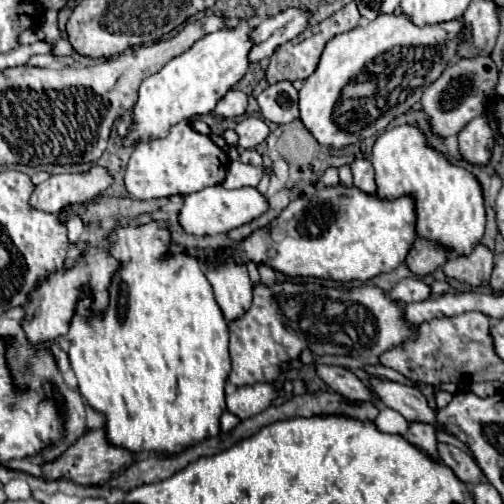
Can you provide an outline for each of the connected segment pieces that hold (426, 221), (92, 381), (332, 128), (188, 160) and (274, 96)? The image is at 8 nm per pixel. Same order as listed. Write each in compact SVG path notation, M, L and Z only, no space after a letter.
M402 124L402 126L396 126L396 128L382 132L374 142L370 162L374 162L380 198L394 200L394 198L408 194L416 200L416 214L418 214L416 232L418 232L418 236L424 236L428 240L438 240L442 246L450 248L452 254L470 254L474 250L474 246L480 242L480 238L484 234L484 224L486 224L486 208L484 208L482 186L472 172L468 172L462 166L454 166L446 158L446 154L430 148L424 132L418 126Z
M152 220L148 224L140 224L140 226L126 226L126 228L112 230L108 234L108 252L120 262L120 268L114 272L114 278L112 278L112 284L110 284L110 290L108 290L110 292L108 308L100 316L96 316L94 310L92 310L92 294L90 294L90 290L84 288L84 290L80 290L80 298L78 298L74 316L70 320L68 356L70 356L72 370L76 372L76 378L78 378L78 390L82 392L82 396L88 400L88 404L94 410L98 410L106 416L108 440L116 446L126 446L130 452L156 450L156 452L164 452L164 454L178 454L194 442L218 436L218 432L220 432L218 420L220 420L220 414L226 410L224 384L226 384L226 378L230 374L228 324L226 324L226 318L224 318L220 306L214 300L212 286L210 286L208 278L204 276L204 270L202 270L198 258L186 254L184 250L174 248L174 244L170 242L170 230L156 220Z
M402 12L380 14L366 26L356 26L350 32L334 36L322 52L320 64L300 88L300 120L314 134L314 138L330 148L342 148L382 132L396 116L404 114L420 102L424 90L442 74L442 70L458 60L456 50L462 42L462 18L454 22L440 22L438 26L414 26Z
M178 122L170 128L166 138L156 138L150 142L140 142L128 162L126 168L126 190L136 200L164 198L172 194L192 194L206 186L222 184L226 178L230 158L218 148L210 136L196 132L190 122Z
M292 82L272 84L258 96L258 106L266 120L288 124L298 118L298 92Z

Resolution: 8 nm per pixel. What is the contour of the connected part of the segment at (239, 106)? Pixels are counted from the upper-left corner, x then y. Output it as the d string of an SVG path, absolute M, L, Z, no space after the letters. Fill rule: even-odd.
M230 90L230 92L218 102L218 106L214 108L214 114L216 114L216 116L222 116L222 118L234 120L234 118L244 116L246 106L248 106L246 94L240 92L240 90Z

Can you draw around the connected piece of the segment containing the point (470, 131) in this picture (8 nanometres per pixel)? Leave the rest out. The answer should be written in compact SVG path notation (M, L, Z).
M482 114L466 124L458 134L458 146L464 160L474 164L488 164L494 148L494 132L488 114Z

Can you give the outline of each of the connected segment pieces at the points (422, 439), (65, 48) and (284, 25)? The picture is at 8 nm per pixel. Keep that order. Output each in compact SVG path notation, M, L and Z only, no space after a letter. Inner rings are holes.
M410 422L408 424L408 432L404 436L408 442L416 444L418 448L422 448L426 454L436 458L436 428L432 424L426 422Z
M66 38L60 39L56 42L56 44L51 43L51 45L53 47L51 51L53 56L71 56L75 53L74 49Z
M286 8L270 18L266 18L262 24L258 24L252 32L254 48L250 50L250 62L258 62L262 58L270 58L274 50L298 34L302 34L308 28L310 12L302 8Z

